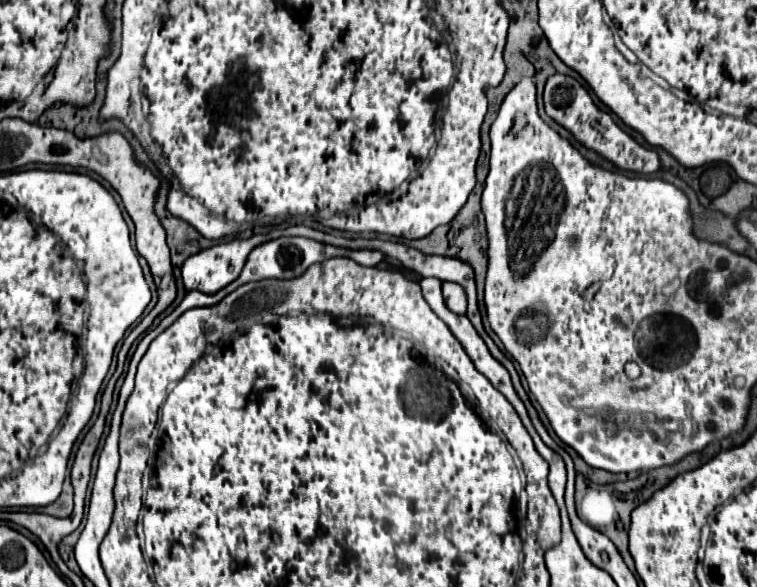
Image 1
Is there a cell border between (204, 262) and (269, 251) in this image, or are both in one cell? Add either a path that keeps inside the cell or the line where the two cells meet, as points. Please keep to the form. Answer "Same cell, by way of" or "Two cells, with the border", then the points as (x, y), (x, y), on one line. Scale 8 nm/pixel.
Two cells, with the border (205, 293), (215, 294), (224, 286), (237, 280), (246, 265), (250, 252), (266, 242)

